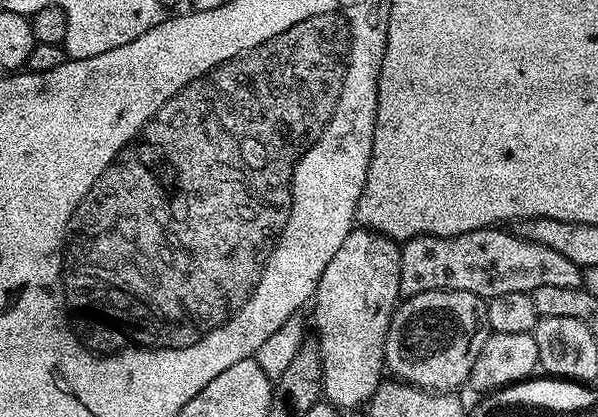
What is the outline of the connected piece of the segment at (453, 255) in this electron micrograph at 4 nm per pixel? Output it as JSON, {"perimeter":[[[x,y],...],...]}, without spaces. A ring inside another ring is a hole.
{"perimeter":[[[493,226],[479,228],[457,236],[415,236],[412,240],[403,241],[400,249],[400,294],[401,297],[417,296],[423,292],[469,292],[482,297],[498,294],[518,294],[538,290],[538,286],[570,286],[579,288],[582,284],[582,270],[570,258],[550,250],[550,246],[530,242],[519,234],[511,236],[503,232],[503,227]]]}

